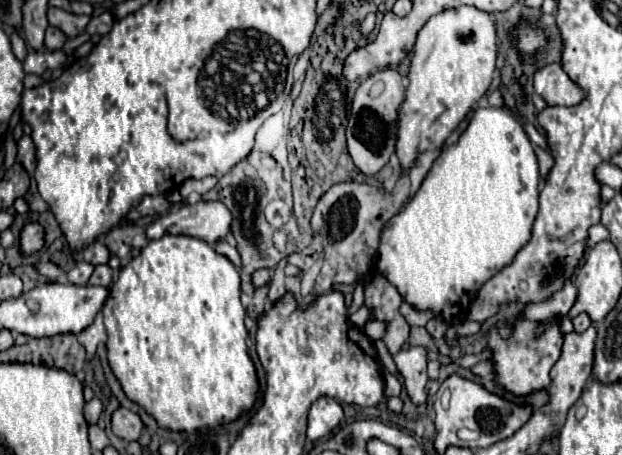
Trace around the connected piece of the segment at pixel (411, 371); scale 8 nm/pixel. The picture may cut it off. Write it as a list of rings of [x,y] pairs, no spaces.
[[[410,347],[408,351],[400,351],[398,355],[394,355],[394,363],[404,377],[404,385],[414,403],[426,401],[426,391],[424,391],[424,385],[428,381],[426,357],[428,353],[424,347]]]

